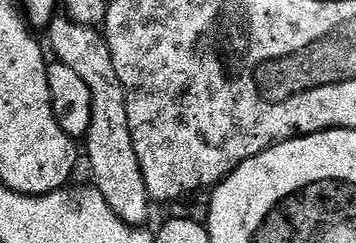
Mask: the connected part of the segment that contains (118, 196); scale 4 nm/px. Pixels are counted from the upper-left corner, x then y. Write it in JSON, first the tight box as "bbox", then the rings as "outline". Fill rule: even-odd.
{"bbox":[47,17,151,227],"outline":[[[64,17],[54,18],[47,34],[57,54],[54,55],[56,62],[71,65],[87,89],[91,89],[91,129],[87,129],[83,140],[83,155],[89,158],[92,186],[103,193],[103,201],[107,201],[107,205],[111,205],[111,209],[129,227],[145,227],[151,200],[143,181],[139,157],[135,157],[131,129],[127,125],[125,90],[119,81],[119,73],[115,73],[115,61],[111,61],[111,49],[104,34],[96,27],[84,27]]]}

